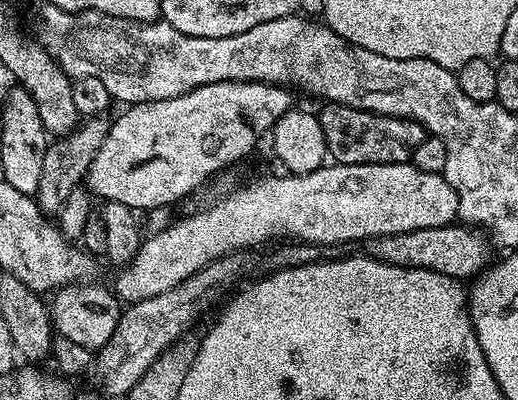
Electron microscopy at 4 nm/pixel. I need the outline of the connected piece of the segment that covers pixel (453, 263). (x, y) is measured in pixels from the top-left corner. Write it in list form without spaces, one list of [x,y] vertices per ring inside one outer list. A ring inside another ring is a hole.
[[[466,224],[420,228],[416,232],[395,234],[392,245],[394,245],[392,261],[395,266],[411,266],[421,270],[431,270],[459,280],[470,280],[481,275],[492,262],[492,257],[490,258],[491,239],[485,233]]]

